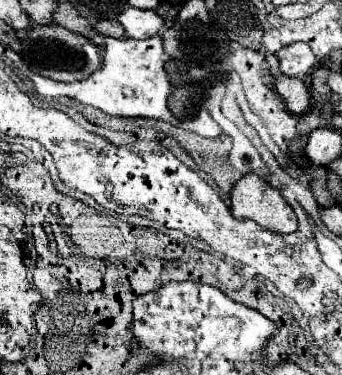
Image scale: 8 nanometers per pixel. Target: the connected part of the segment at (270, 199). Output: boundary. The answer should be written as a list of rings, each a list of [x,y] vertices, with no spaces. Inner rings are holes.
[[[243,175],[231,191],[231,213],[237,219],[253,219],[265,229],[293,233],[297,217],[281,191],[261,175]]]

